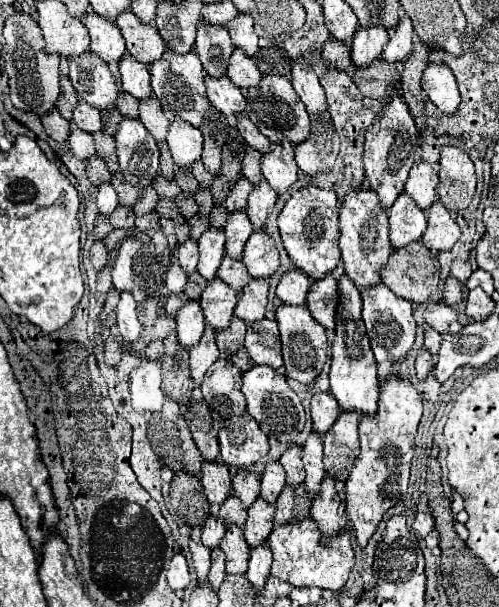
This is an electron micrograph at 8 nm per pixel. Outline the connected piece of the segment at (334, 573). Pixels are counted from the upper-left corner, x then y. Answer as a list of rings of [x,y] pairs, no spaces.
[[[307,518],[297,524],[287,526],[275,526],[267,544],[273,552],[273,564],[271,564],[271,576],[279,578],[283,582],[293,584],[295,588],[327,588],[327,590],[341,590],[349,578],[349,572],[355,564],[353,560],[353,546],[349,532],[343,532],[341,536],[335,536],[329,540],[327,546],[319,544],[321,532],[317,526],[313,526],[313,520]]]

